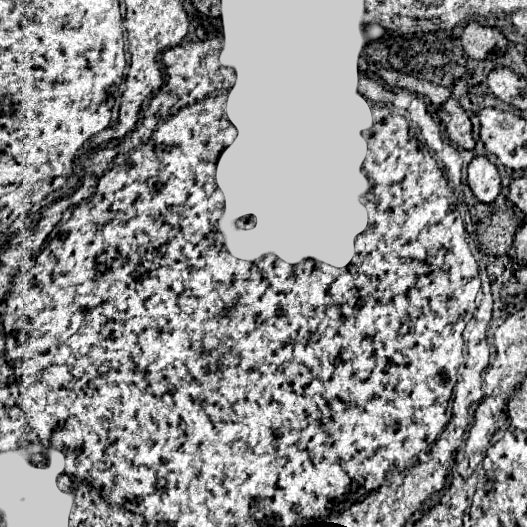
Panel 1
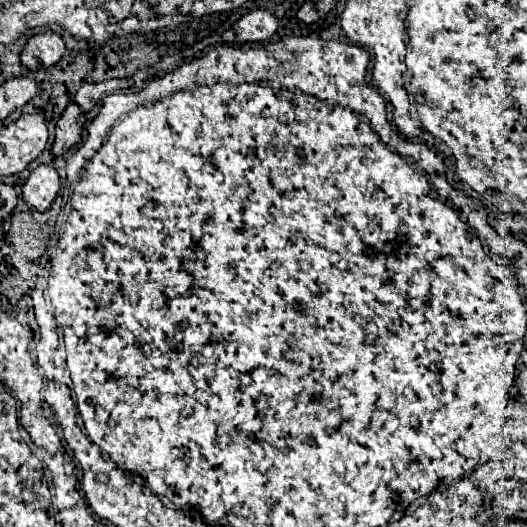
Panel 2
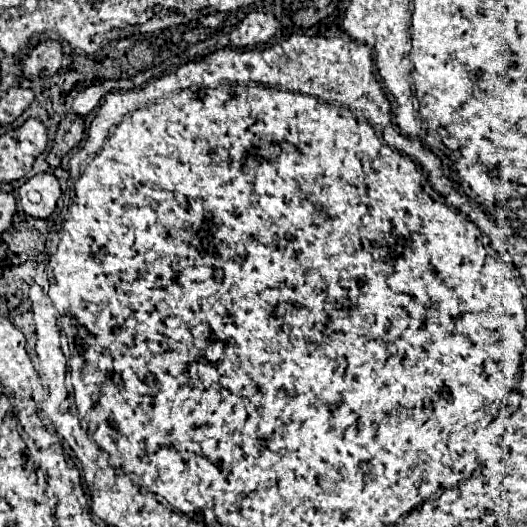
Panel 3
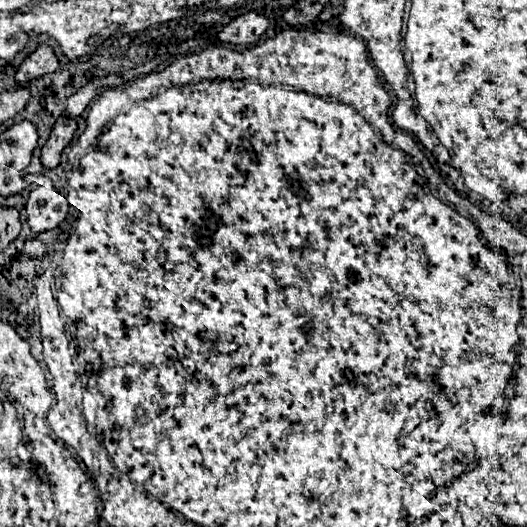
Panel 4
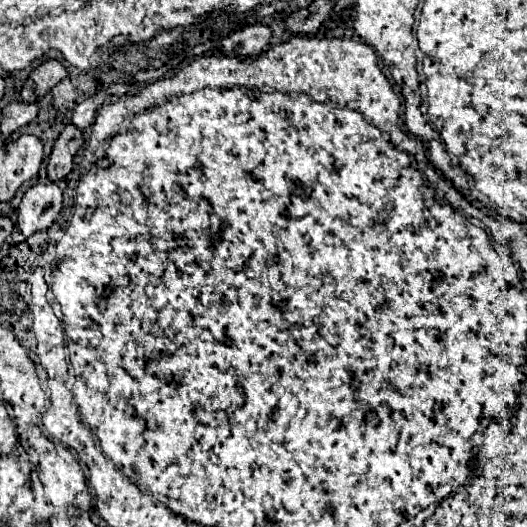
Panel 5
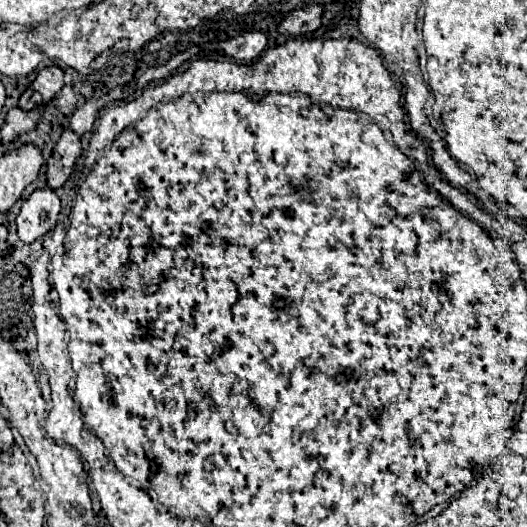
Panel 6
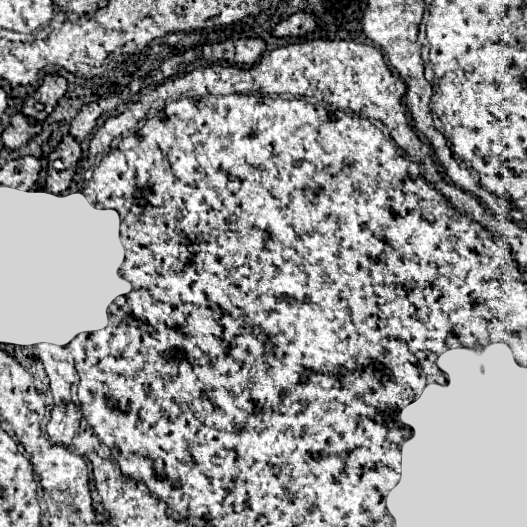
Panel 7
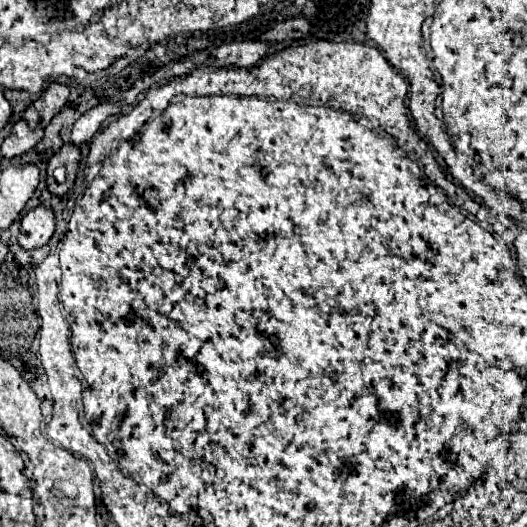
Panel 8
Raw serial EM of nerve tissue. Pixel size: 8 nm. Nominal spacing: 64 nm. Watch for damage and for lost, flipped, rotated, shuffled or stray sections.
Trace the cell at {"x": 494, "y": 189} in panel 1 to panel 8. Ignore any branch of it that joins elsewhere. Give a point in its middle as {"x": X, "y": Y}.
{"x": 37, "y": 228}

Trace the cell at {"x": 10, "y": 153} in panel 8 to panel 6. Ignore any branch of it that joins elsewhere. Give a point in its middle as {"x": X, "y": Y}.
{"x": 17, "y": 122}

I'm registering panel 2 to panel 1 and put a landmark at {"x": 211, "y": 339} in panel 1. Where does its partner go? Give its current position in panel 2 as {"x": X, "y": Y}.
{"x": 315, "y": 339}

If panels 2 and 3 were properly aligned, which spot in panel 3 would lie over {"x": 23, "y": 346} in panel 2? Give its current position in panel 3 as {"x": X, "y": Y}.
{"x": 23, "y": 346}

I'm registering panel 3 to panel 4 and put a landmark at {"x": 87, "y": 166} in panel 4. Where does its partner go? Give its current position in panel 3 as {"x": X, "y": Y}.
{"x": 94, "y": 171}

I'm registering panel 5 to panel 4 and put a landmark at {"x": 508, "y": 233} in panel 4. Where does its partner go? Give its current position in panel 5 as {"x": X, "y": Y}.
{"x": 515, "y": 238}

